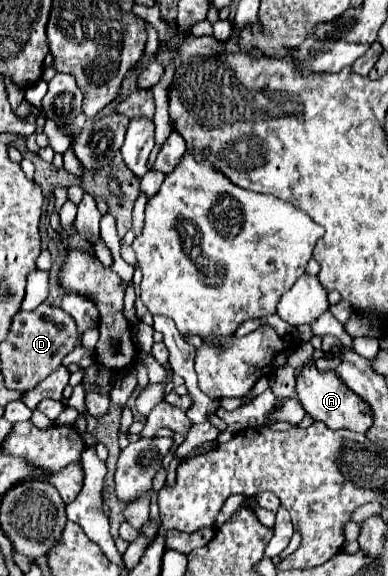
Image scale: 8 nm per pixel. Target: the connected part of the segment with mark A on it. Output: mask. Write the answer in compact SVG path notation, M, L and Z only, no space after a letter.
M314 360L312 364L302 366L298 378L296 378L296 396L300 400L300 404L304 406L304 410L314 416L316 420L324 422L328 428L332 430L340 430L340 428L348 428L354 432L368 432L368 428L372 426L372 408L366 400L362 400L358 394L354 394L334 370L322 372L316 368Z

